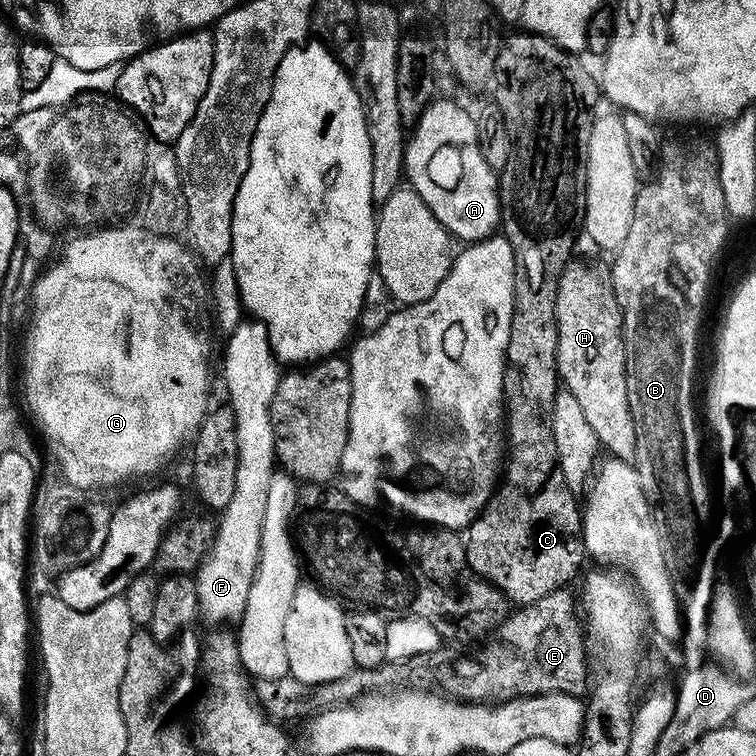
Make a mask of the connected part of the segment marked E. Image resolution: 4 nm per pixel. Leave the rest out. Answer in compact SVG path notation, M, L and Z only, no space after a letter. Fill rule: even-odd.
M562 587L556 592L546 594L546 598L538 598L538 602L525 604L513 611L500 624L500 641L489 652L480 652L472 657L464 656L461 660L454 661L452 668L437 670L436 676L441 684L439 687L457 702L503 702L514 700L518 696L543 696L546 692L565 692L571 696L580 696L589 683L590 668L586 663L578 600L568 591L567 587Z

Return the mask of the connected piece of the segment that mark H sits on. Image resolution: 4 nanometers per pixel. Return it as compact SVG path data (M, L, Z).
M573 259L562 270L556 299L556 325L558 326L558 354L556 370L563 387L578 398L590 427L600 440L605 453L619 460L631 461L636 455L634 422L630 414L630 402L626 394L626 358L624 357L624 315L618 306L618 298L612 285L612 270L605 264L583 264Z

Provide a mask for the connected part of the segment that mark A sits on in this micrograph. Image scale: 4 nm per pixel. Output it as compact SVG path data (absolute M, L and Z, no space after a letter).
M437 98L420 115L404 145L404 176L412 191L420 195L426 206L430 206L434 218L438 218L449 237L464 240L460 242L475 242L493 235L501 227L497 173L482 158L473 113L459 108L454 101Z

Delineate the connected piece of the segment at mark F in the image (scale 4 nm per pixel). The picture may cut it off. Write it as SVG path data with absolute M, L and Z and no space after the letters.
M244 318L236 329L227 337L228 345L224 348L224 372L222 378L229 386L228 404L236 419L238 430L238 482L234 486L234 498L219 513L220 520L216 524L216 536L204 556L204 561L194 573L197 590L197 606L199 615L209 620L209 625L216 626L224 619L239 621L246 606L246 594L250 594L250 586L254 582L254 574L260 557L260 534L262 518L266 510L266 494L277 465L276 438L271 424L271 402L282 375L278 360L274 357L271 342L268 340L267 328L255 318Z

